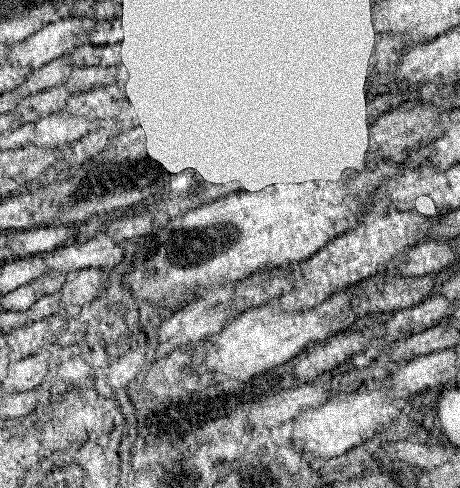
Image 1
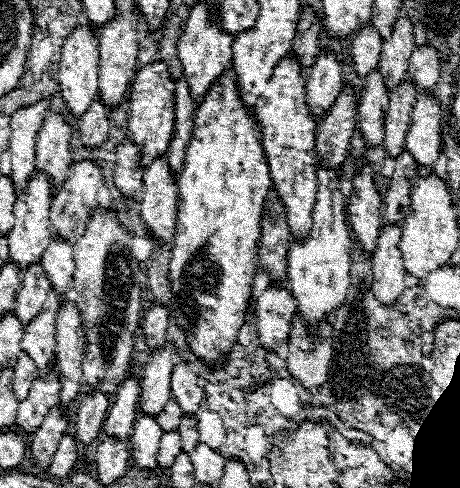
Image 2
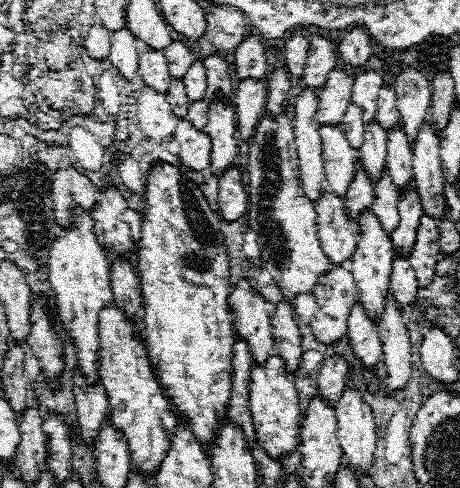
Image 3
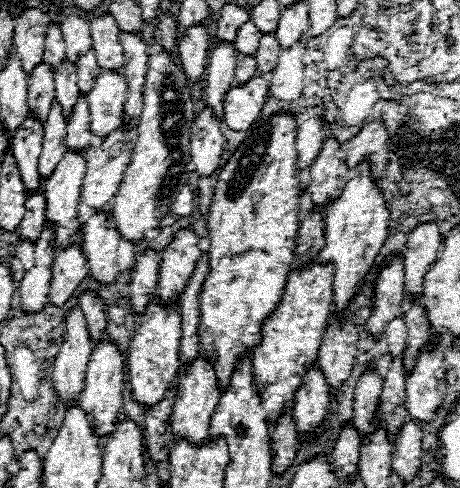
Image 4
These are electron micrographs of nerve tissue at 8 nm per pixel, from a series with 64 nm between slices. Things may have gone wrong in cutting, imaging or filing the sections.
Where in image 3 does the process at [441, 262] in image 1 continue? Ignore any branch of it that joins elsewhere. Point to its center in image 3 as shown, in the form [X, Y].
[113, 462]

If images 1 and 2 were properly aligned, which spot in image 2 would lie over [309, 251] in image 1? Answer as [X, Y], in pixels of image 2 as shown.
[265, 164]

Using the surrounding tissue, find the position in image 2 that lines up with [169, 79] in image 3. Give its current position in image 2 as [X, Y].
[192, 464]

